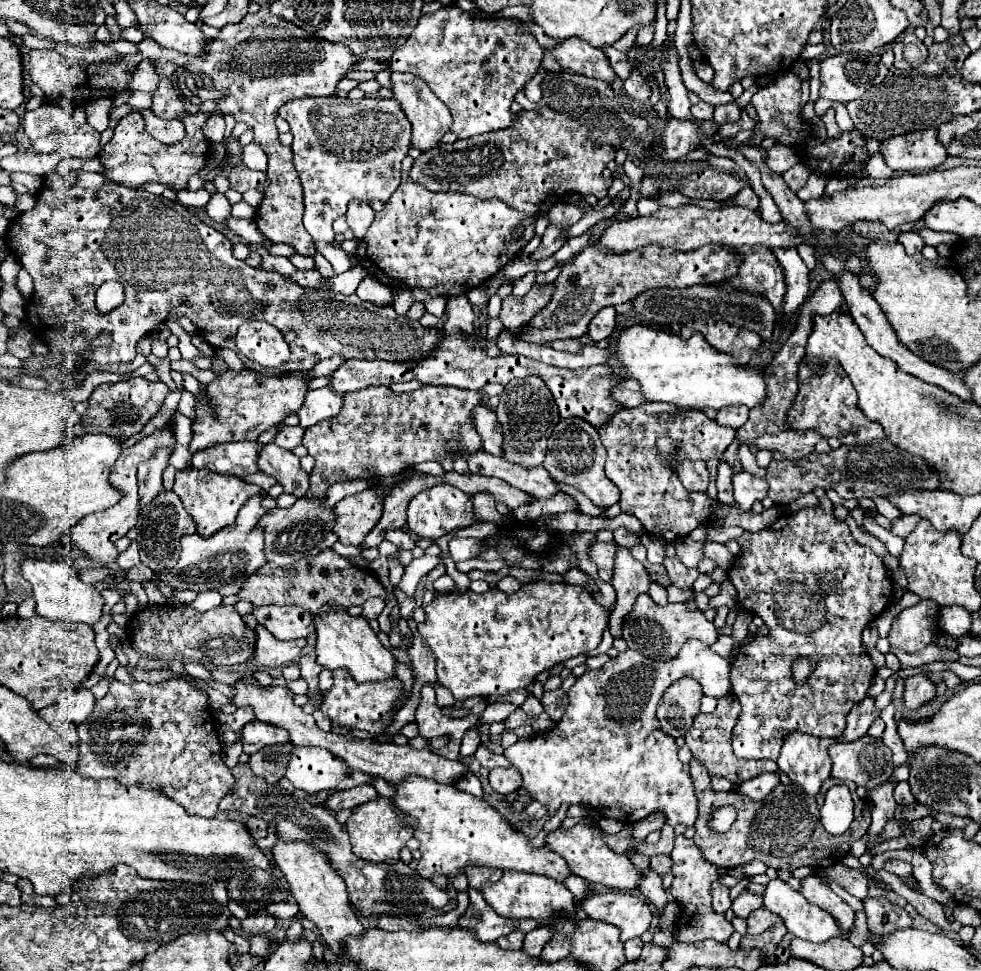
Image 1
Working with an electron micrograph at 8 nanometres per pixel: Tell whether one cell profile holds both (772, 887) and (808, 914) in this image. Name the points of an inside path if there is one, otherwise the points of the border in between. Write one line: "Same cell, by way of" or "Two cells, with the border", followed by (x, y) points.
Same cell, by way of (791, 907)

